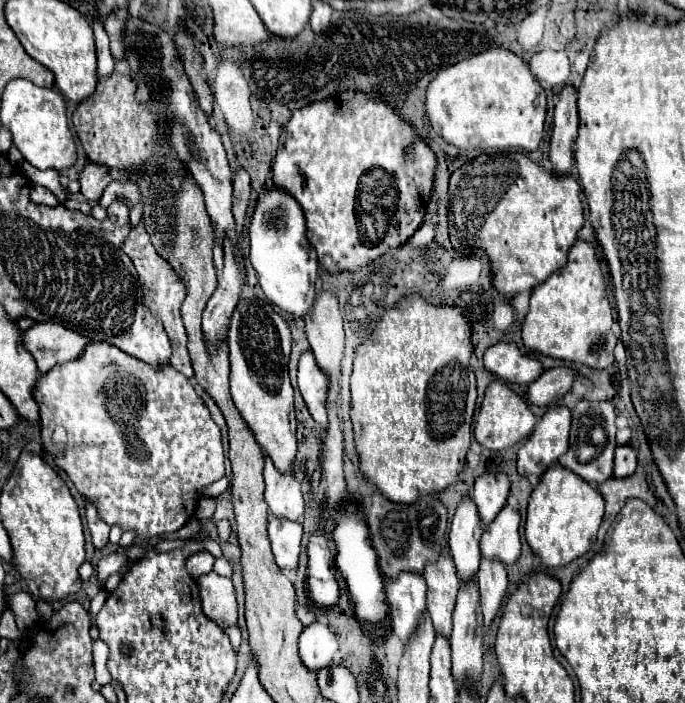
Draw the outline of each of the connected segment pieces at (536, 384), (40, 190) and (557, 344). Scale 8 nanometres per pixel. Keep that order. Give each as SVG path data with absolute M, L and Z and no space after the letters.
M553 368L545 370L537 380L533 380L527 388L527 402L537 406L553 406L557 404L571 388L575 380L575 372L571 368Z
M33 186L31 188L31 200L37 202L37 204L49 204L49 206L57 206L57 198L51 190L43 188L43 186Z
M577 240L569 250L567 266L533 290L521 332L523 344L531 352L605 370L615 362L613 348L617 344L617 336L613 332L613 324L613 306L607 298L607 286L595 248Z

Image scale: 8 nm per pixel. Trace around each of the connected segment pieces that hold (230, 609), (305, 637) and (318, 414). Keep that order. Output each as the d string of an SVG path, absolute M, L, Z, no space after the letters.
M209 572L197 580L203 612L207 618L215 620L221 628L231 626L237 622L237 602L235 590L229 578L217 576Z
M313 622L301 632L299 656L309 670L319 672L323 666L331 666L335 650L337 650L337 638L327 624Z
M305 352L299 360L299 392L313 416L315 422L319 422L323 428L327 428L327 410L325 410L325 398L327 398L327 378L319 370L315 358L311 352Z

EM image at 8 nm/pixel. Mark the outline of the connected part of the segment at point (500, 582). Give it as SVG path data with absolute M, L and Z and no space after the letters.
M481 558L479 574L477 574L477 586L481 594L481 608L483 608L483 618L485 618L485 630L491 626L495 620L503 598L507 596L507 572L501 562L489 562Z

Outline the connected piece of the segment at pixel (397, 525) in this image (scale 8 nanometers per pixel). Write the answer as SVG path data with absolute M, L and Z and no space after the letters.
M373 494L373 506L367 514L367 526L371 544L379 556L379 568L387 580L397 578L401 572L423 574L427 562L435 562L445 550L447 534L447 510L433 496L421 496L415 504L403 506L385 500L381 494Z

